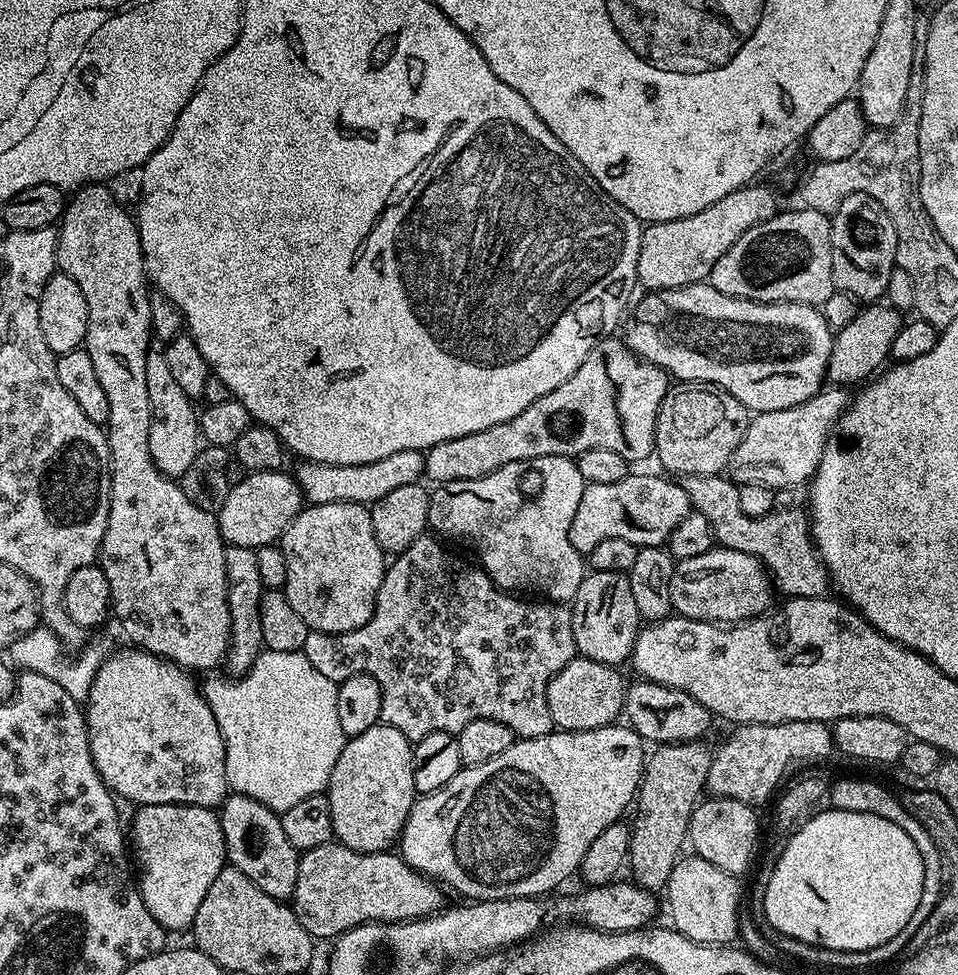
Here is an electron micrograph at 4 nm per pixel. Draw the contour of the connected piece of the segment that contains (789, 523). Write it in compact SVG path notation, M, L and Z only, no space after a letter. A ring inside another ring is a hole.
M724 474L685 476L682 485L692 500L693 509L701 512L706 522L710 522L715 543L721 548L742 550L742 554L750 554L761 560L768 569L768 575L777 593L822 596L829 591L830 581L824 563L816 553L816 546L803 511L796 512L798 510L795 507L788 507L773 510L769 516L750 518L742 514L742 506L738 503L737 485Z

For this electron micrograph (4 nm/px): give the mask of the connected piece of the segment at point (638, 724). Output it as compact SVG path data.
M643 678L634 682L625 689L624 716L642 740L653 744L694 742L714 723L712 713L685 692Z

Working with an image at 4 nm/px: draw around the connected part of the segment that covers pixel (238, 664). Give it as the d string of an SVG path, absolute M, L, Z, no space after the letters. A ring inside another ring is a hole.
M227 545L224 549L226 574L228 575L228 610L232 625L228 655L224 658L223 667L228 668L227 675L232 678L245 676L254 666L264 648L262 622L260 621L260 599L264 597L265 586L258 578L258 558L255 548Z

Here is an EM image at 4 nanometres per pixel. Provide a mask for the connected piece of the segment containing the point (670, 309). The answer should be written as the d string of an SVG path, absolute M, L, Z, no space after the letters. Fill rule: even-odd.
M707 282L687 284L681 288L663 288L661 292L649 291L647 294L644 294L640 301L638 300L635 301L635 304L637 303L636 309L634 309L635 304L631 309L631 312L633 311L632 325L628 328L628 336L626 335L628 347L640 359L648 360L651 364L656 364L658 367L663 368L669 377L676 379L677 376L677 381L714 384L717 388L726 390L734 398L738 398L738 402L742 402L742 406L748 409L749 413L759 414L769 412L770 410L786 410L790 406L798 406L821 391L822 385L825 383L828 375L828 363L831 358L834 329L828 325L823 311L817 305L791 304L790 302L767 304L757 300L743 300L742 298L734 298L733 296L722 294L718 290L714 290L714 286Z

